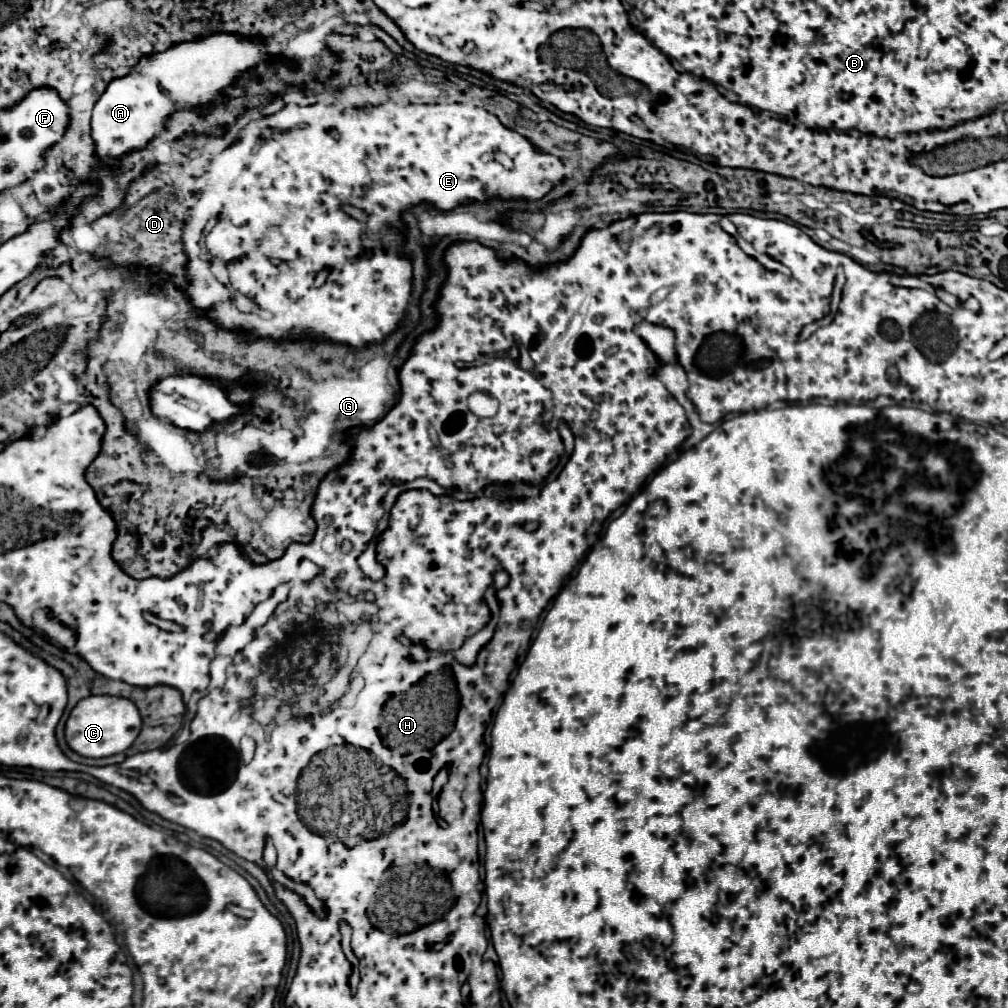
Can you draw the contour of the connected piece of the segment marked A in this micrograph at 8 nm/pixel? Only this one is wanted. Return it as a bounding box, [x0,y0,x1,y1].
[91,33,265,161]

